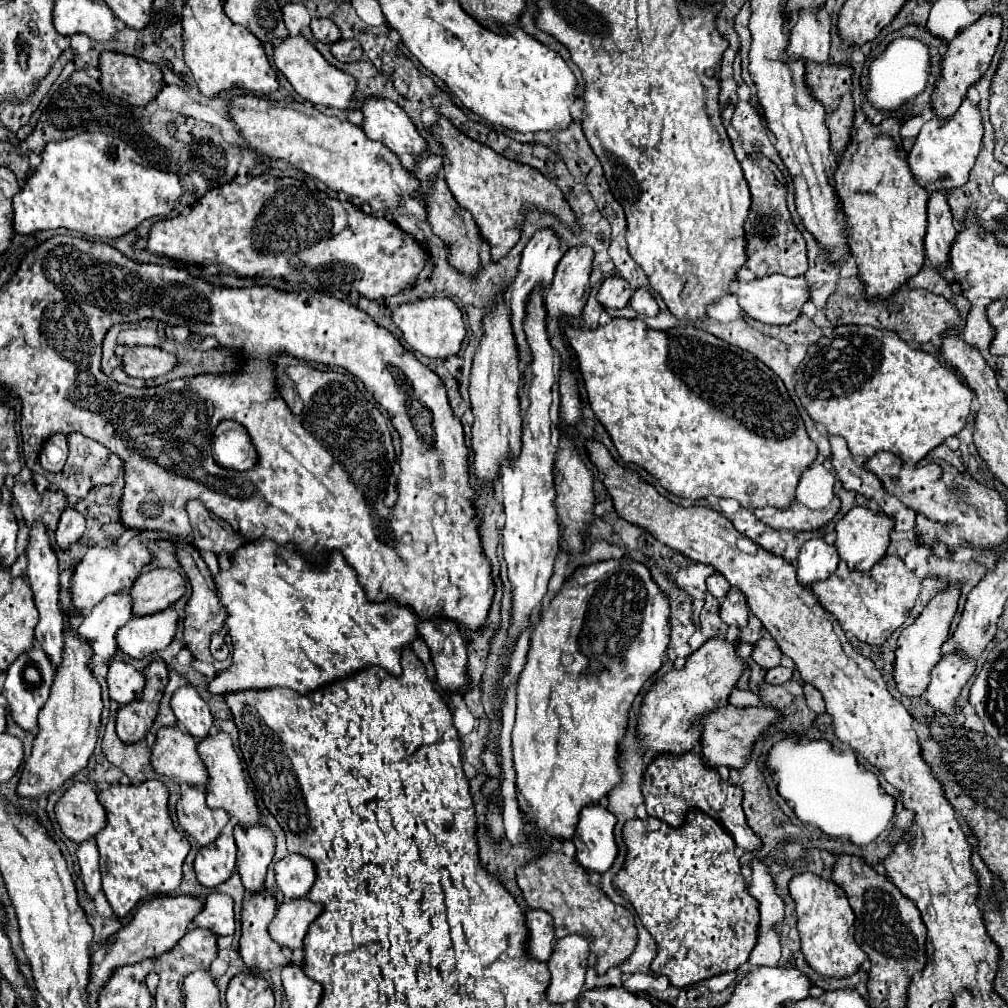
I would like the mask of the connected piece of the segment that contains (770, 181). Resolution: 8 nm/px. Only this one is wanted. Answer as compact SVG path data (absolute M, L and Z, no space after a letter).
M749 154L741 162L745 180L749 184L751 192L751 208L745 222L745 240L747 240L747 268L755 276L767 276L767 274L785 274L785 276L799 276L807 270L807 250L805 240L797 226L791 220L791 214L787 210L785 194L785 176L781 170L763 154Z

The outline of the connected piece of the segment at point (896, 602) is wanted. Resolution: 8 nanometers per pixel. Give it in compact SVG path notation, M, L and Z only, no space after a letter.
M885 556L869 572L849 570L841 560L827 580L809 584L809 590L815 594L819 606L841 622L845 632L855 634L861 642L879 646L907 620L921 592L921 582L899 556Z

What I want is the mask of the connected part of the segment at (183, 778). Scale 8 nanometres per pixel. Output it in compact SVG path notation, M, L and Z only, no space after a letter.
M181 726L159 728L151 752L155 772L183 786L207 786L207 770L195 744L195 738Z

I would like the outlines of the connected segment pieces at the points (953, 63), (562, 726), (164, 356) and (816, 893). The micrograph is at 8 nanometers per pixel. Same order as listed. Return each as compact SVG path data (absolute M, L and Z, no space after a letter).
M987 14L987 16L979 18L971 28L959 32L959 36L955 36L949 42L947 52L941 60L941 76L935 80L935 88L931 94L931 108L933 108L935 116L949 118L951 114L955 114L955 110L961 106L969 86L973 86L983 76L983 72L991 64L991 58L993 58L995 48L999 44L1001 24L1003 24L1001 16Z
M623 556L581 566L573 572L551 598L549 606L541 608L539 622L531 632L531 648L517 684L517 712L511 734L517 790L529 800L525 818L535 828L531 838L539 838L545 832L551 838L571 838L575 834L575 858L581 858L585 870L601 874L611 868L617 856L613 836L615 816L603 804L595 802L607 796L611 786L619 782L619 768L615 762L617 742L625 734L627 714L635 696L663 664L669 630L667 594L657 586L645 564Z
M131 346L123 356L123 370L131 378L159 378L171 372L179 364L175 354L165 352L155 346Z
M805 872L791 878L789 896L795 902L797 930L805 962L825 978L847 978L855 974L867 960L867 954L863 954L863 950L855 944L853 934L849 932L855 922L855 914L851 912L845 892L835 882Z

